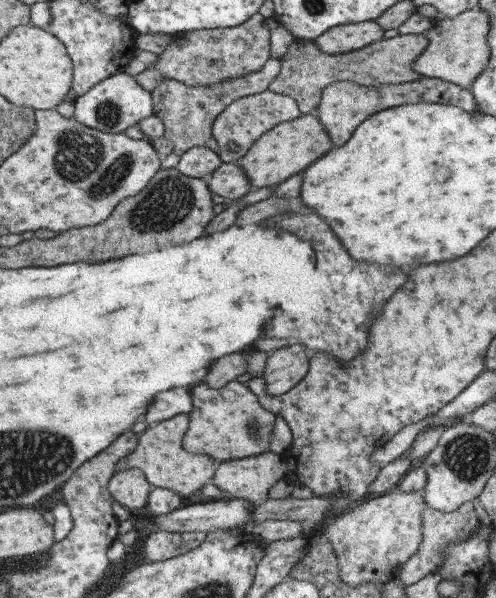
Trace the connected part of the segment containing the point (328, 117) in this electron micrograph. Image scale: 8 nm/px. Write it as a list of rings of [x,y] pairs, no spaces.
[[[423,78],[395,85],[381,85],[379,87],[359,86],[347,81],[337,81],[323,88],[319,105],[313,112],[319,124],[323,126],[323,132],[331,140],[331,149],[343,146],[355,128],[369,116],[377,112],[415,103],[443,104],[458,107],[464,112],[476,112],[473,96],[468,89],[463,89],[455,84],[435,78]]]

